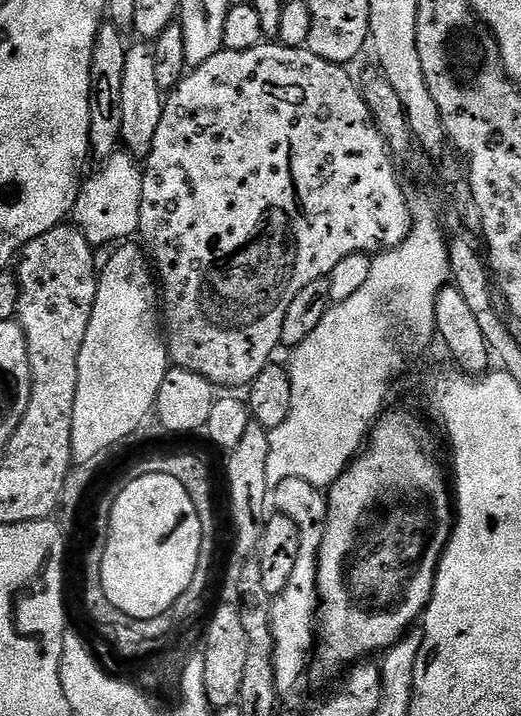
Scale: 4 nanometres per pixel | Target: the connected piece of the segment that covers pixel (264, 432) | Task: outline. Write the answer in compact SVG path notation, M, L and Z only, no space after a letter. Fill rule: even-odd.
M253 422L246 426L238 446L228 453L228 500L232 503L232 528L236 531L236 548L242 555L248 556L260 546L262 517L265 515L264 503L270 500L270 489L266 482L266 457L270 455L269 429Z

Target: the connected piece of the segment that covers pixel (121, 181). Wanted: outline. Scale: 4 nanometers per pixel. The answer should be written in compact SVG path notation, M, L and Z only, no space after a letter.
M117 150L99 167L100 169L92 177L89 175L81 183L80 193L72 207L70 220L87 238L89 244L116 246L121 242L131 241L139 233L140 199L144 174L141 165L124 150Z

